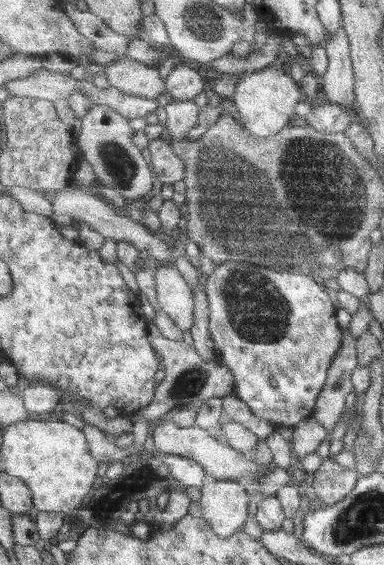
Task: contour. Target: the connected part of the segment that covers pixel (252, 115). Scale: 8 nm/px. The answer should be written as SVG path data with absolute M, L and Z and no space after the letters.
M269 65L256 72L240 74L234 102L247 131L266 138L278 134L294 116L298 102L305 99L298 82L284 69Z

